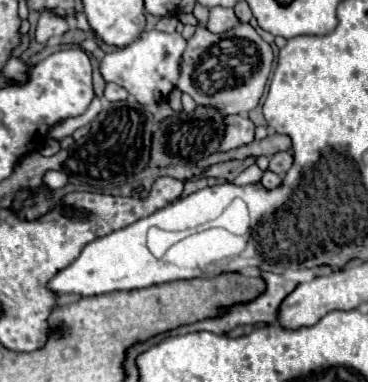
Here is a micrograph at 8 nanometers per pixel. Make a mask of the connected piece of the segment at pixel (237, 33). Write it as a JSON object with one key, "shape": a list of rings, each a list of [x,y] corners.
{"shape":[[[241,24],[223,34],[213,34],[205,26],[197,26],[183,52],[177,88],[189,94],[197,104],[211,104],[225,114],[247,114],[259,104],[265,92],[271,64],[273,48],[251,24]]]}

